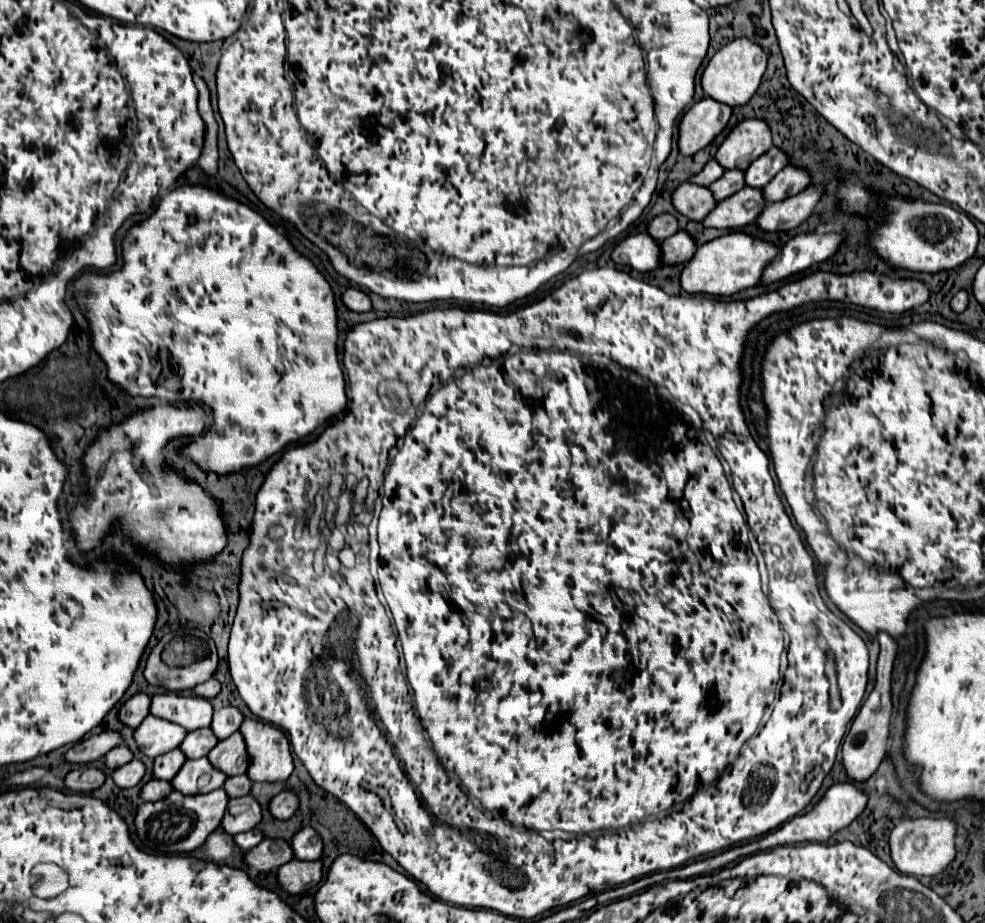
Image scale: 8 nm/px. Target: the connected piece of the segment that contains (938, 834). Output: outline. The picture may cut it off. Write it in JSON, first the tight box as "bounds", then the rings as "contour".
{"bounds":[889,819,955,877],"contour":[[[909,819],[895,825],[889,835],[891,859],[899,873],[935,877],[955,859],[955,821],[953,819]]]}

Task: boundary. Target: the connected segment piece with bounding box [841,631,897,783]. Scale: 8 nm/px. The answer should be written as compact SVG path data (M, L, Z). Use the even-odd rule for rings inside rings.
M881 631L877 633L877 641L881 645L881 653L879 653L879 661L877 661L877 683L875 689L871 691L871 695L867 697L867 701L861 705L857 717L851 723L851 729L841 745L841 753L843 753L843 767L847 771L847 777L853 781L867 781L879 767L881 759L885 757L887 751L887 739L889 739L889 723L891 723L891 693L889 693L889 683L891 683L891 669L893 669L893 659L897 653L897 641Z

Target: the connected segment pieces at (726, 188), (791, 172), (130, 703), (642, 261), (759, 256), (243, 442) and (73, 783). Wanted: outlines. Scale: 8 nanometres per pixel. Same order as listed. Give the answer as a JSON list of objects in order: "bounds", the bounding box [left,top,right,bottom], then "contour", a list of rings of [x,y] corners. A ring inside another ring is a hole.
[{"bounds":[709,169,745,201],"contour":[[[731,169],[731,171],[725,171],[717,181],[713,181],[713,185],[709,185],[709,191],[713,193],[713,197],[717,197],[717,201],[723,201],[733,193],[741,191],[743,187],[745,187],[743,171]]]},{"bounds":[763,167,809,203],"contour":[[[785,167],[781,173],[777,173],[773,177],[773,181],[769,181],[769,185],[765,185],[763,197],[769,203],[783,201],[791,195],[801,193],[807,185],[809,185],[809,173],[807,171],[797,169],[797,167]]]},{"bounds":[117,693,151,729],"contour":[[[145,693],[133,695],[131,699],[127,699],[127,701],[121,705],[119,715],[117,715],[119,721],[121,721],[123,725],[131,727],[131,729],[139,727],[141,721],[149,715],[149,701],[151,701],[151,697],[145,695]]]},{"bounds":[611,233,661,271],"contour":[[[637,233],[621,241],[611,253],[615,265],[629,265],[637,271],[653,271],[661,267],[659,243],[647,233]]]},{"bounds":[681,233,779,297],"contour":[[[727,233],[717,237],[697,249],[691,261],[685,263],[681,271],[681,289],[689,295],[713,295],[713,297],[731,297],[741,289],[755,287],[763,275],[765,263],[779,253],[779,247],[763,239],[745,235],[745,233]]]},{"bounds":[75,187,347,473],"contour":[[[179,187],[171,193],[167,193],[155,213],[141,221],[139,225],[131,227],[127,237],[123,239],[123,269],[115,271],[111,275],[93,275],[87,273],[81,279],[75,281],[75,299],[83,307],[83,315],[89,321],[91,327],[91,341],[95,341],[97,353],[103,357],[107,365],[109,379],[125,389],[129,395],[141,395],[141,397],[159,397],[165,401],[197,401],[197,403],[209,403],[209,407],[215,413],[213,427],[207,435],[201,435],[201,439],[193,441],[191,445],[183,447],[181,453],[195,461],[203,471],[213,473],[235,473],[243,467],[257,465],[265,461],[269,455],[281,451],[287,443],[297,441],[299,437],[309,435],[313,429],[323,425],[327,417],[341,413],[347,407],[347,393],[345,393],[345,381],[343,371],[337,361],[337,311],[333,293],[327,285],[324,276],[315,265],[307,259],[299,259],[301,255],[291,247],[285,235],[281,235],[275,227],[271,227],[259,213],[251,211],[247,205],[221,195],[219,191],[211,191],[207,187]],[[163,357],[169,357],[169,365],[177,369],[177,387],[163,377]]]},{"bounds":[63,767,105,793],"contour":[[[79,767],[79,769],[73,769],[63,779],[65,787],[71,789],[71,791],[75,791],[75,793],[89,793],[89,791],[101,787],[103,781],[105,781],[103,771],[99,771],[95,767]]]}]

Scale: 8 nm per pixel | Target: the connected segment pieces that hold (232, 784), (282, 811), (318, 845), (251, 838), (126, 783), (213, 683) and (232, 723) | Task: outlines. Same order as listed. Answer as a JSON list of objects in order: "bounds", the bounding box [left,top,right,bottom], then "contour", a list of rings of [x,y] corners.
[{"bounds":[223,775,251,797],"contour":[[[237,775],[237,777],[227,777],[225,779],[225,785],[223,785],[223,789],[225,789],[225,793],[227,793],[227,797],[243,797],[243,795],[249,795],[249,791],[251,791],[251,781],[249,781],[249,777],[247,775]]]},{"bounds":[269,791,299,819],"contour":[[[281,791],[279,795],[275,795],[269,803],[269,813],[275,817],[275,819],[289,819],[295,811],[297,811],[297,805],[299,805],[299,799],[295,793],[291,791]]]},{"bounds":[291,827,323,861],"contour":[[[303,827],[301,831],[297,831],[291,837],[291,849],[293,849],[293,857],[301,859],[301,861],[317,861],[321,857],[323,851],[323,843],[321,837],[317,835],[315,829],[311,827]]]},{"bounds":[233,829,263,851],"contour":[[[251,829],[251,831],[245,831],[245,833],[239,833],[233,837],[235,845],[239,845],[243,851],[249,851],[253,849],[257,843],[263,841],[263,833],[259,829]]]},{"bounds":[111,759,145,789],"contour":[[[133,759],[133,761],[117,767],[117,771],[113,771],[111,777],[113,777],[117,787],[129,789],[129,787],[135,787],[141,781],[143,773],[145,773],[145,765],[139,759]]]},{"bounds":[193,677,221,699],"contour":[[[215,677],[205,681],[205,683],[201,683],[201,685],[197,685],[197,687],[193,687],[193,693],[197,697],[203,697],[203,699],[213,699],[219,691],[221,691],[221,683]]]},{"bounds":[211,707,243,739],"contour":[[[225,707],[221,711],[215,711],[213,721],[211,721],[213,735],[217,739],[227,739],[231,733],[235,733],[239,729],[241,721],[243,721],[243,713],[235,707]]]}]

